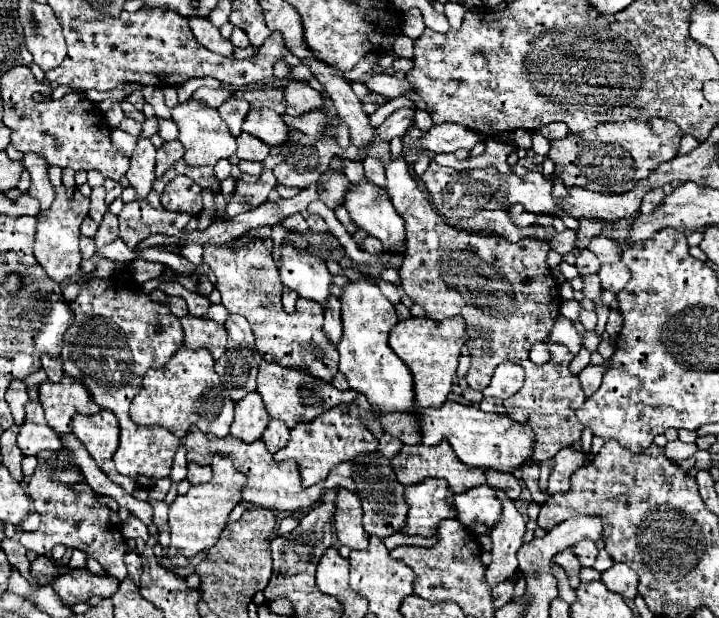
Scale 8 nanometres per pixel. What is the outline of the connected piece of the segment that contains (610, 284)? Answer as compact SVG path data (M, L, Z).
M615 263L615 265L601 265L599 269L599 279L601 279L601 287L613 293L619 293L621 287L627 285L627 281L631 279L631 273L625 265Z

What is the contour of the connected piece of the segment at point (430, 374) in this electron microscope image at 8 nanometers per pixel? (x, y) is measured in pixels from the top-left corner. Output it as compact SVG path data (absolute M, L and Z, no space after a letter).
M459 315L443 321L433 321L427 317L411 317L407 321L399 321L391 329L389 345L413 373L415 399L419 407L441 407L445 403L455 381L461 347L467 341L469 337L465 333L465 321Z

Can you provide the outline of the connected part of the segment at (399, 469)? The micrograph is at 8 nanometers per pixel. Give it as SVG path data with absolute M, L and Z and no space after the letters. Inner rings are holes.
M439 443L437 447L425 447L425 445L403 445L403 449L397 453L397 457L393 459L393 471L397 475L397 481L401 481L403 485L413 485L419 483L423 479L429 477L439 477L445 479L449 483L449 489L453 493L465 493L471 487L479 487L485 483L485 471L475 469L475 467L467 467L465 463L461 463L457 459L457 455L453 455L449 443Z

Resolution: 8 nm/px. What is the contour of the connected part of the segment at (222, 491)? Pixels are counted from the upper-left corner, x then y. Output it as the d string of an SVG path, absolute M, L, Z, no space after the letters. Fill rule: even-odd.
M213 457L211 469L213 479L209 483L191 487L185 495L179 495L169 507L169 529L171 529L169 555L179 553L191 559L199 551L213 547L215 541L219 539L219 533L225 529L227 515L241 501L241 487L245 485L245 477L233 467L233 463L225 457Z

